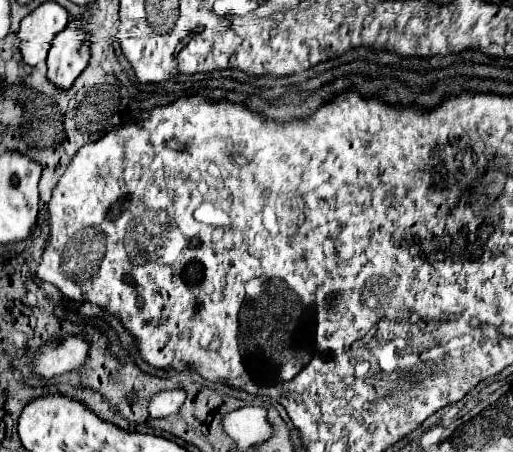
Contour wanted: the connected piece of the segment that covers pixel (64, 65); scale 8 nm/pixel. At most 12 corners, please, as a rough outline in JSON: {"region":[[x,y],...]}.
{"region":[[70,22],[48,52],[48,80],[72,88],[86,68],[88,34]]}

